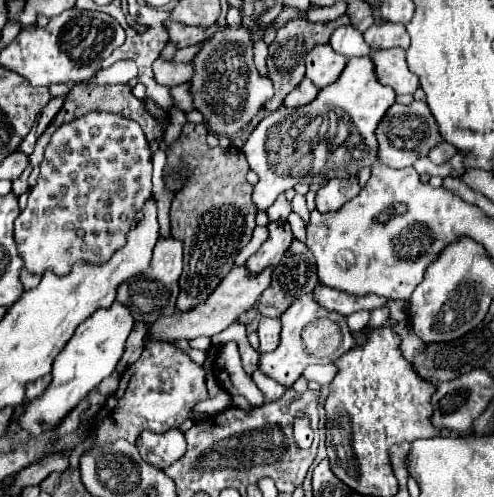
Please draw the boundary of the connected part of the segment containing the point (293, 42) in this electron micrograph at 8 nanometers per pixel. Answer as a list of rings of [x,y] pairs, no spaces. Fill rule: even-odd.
[[[341,16],[333,22],[307,22],[307,20],[301,20],[301,18],[295,18],[291,22],[287,22],[279,32],[277,32],[277,38],[275,42],[269,44],[269,56],[267,56],[267,76],[273,80],[275,84],[275,96],[265,104],[267,110],[277,110],[281,106],[281,102],[285,100],[285,96],[303,80],[305,76],[305,56],[309,50],[313,50],[317,44],[327,44],[333,30],[343,26],[343,24],[349,24],[349,18],[347,16]]]

